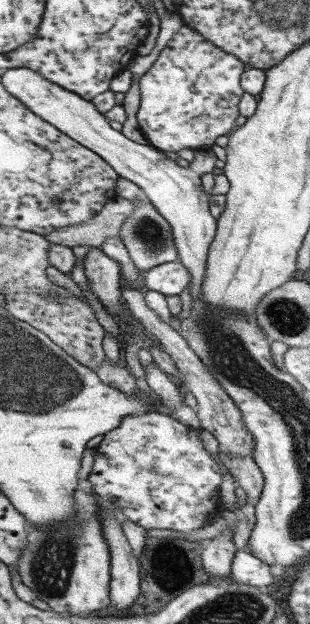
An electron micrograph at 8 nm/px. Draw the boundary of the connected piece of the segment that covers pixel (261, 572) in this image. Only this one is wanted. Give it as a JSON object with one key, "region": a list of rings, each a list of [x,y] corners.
{"region":[[[247,550],[238,551],[232,564],[231,579],[241,584],[265,588],[273,584],[273,574],[267,563],[251,555]]]}

